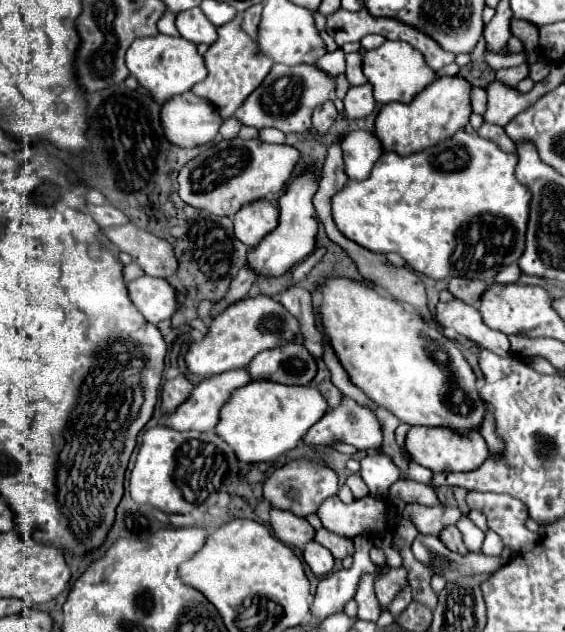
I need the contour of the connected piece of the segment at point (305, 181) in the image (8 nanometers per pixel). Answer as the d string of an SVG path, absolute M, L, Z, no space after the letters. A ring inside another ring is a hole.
M308 169L304 175L290 181L286 193L280 197L278 227L272 233L268 233L268 237L264 237L264 241L260 241L260 245L256 245L256 249L250 249L250 253L248 253L248 267L252 269L252 273L256 273L258 277L280 277L286 271L290 271L294 265L304 261L314 251L318 223L314 217L312 197L314 197L316 189L318 189L318 181L316 181L316 173L312 169Z

